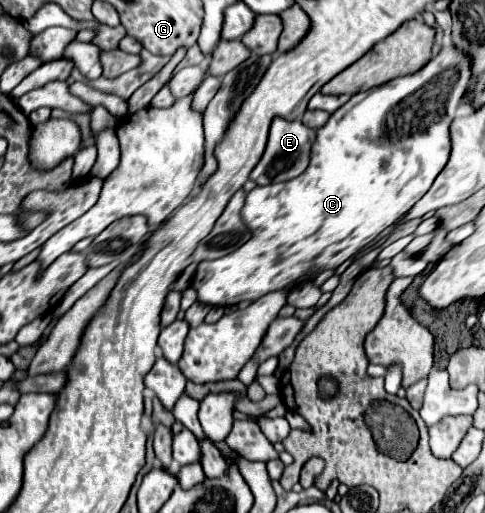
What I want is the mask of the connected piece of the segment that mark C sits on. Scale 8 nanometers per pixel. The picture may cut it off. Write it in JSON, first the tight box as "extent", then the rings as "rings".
{"extent":[191,46,469,306],"rings":[[[447,46],[419,72],[353,95],[331,114],[325,128],[317,130],[309,168],[301,176],[279,184],[255,186],[247,194],[241,218],[253,236],[217,260],[199,262],[191,280],[191,288],[197,290],[197,302],[207,306],[235,306],[243,300],[253,302],[271,290],[291,284],[309,270],[337,268],[387,226],[397,222],[429,190],[447,164],[449,126],[467,86],[469,60],[465,60],[457,48]]]}

